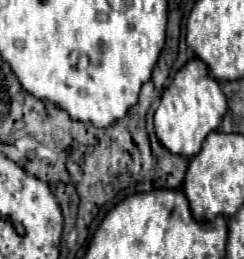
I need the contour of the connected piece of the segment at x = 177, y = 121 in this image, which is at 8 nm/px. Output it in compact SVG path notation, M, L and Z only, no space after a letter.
M193 57L185 63L185 67L177 71L173 81L165 89L161 105L155 111L155 133L171 153L193 157L201 151L205 137L219 127L225 111L227 103L219 83L209 77L207 65L199 57Z

